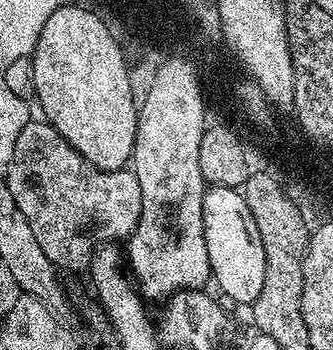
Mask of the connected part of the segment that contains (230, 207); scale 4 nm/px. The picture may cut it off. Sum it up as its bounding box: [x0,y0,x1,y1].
[203,186,265,303]

